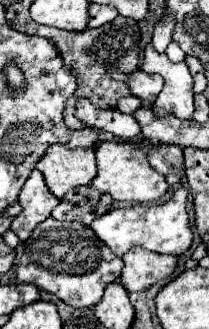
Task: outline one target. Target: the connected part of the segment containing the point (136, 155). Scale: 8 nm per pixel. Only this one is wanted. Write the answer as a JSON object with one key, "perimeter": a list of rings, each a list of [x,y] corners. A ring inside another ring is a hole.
{"perimeter":[[[124,141],[100,143],[96,147],[96,159],[98,159],[98,175],[90,183],[90,187],[96,187],[98,191],[110,193],[114,201],[148,203],[148,201],[158,201],[168,191],[168,183],[164,179],[164,175],[160,175],[150,167],[144,147],[136,149]]]}

